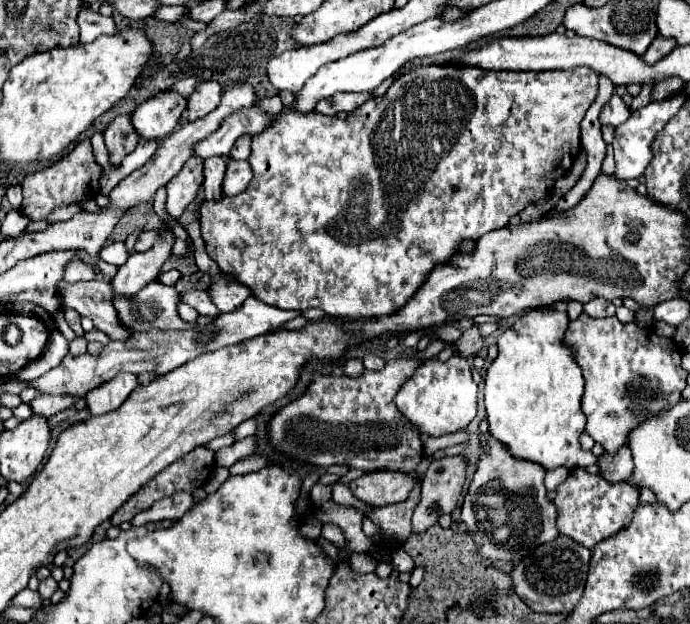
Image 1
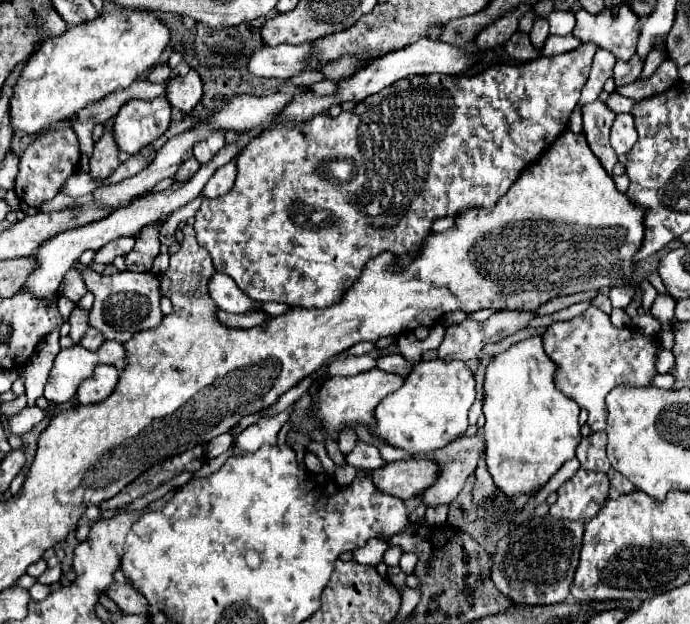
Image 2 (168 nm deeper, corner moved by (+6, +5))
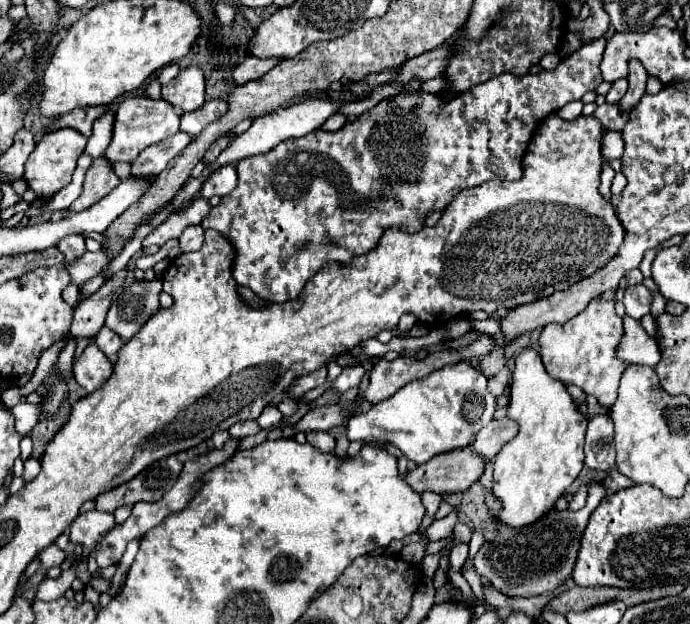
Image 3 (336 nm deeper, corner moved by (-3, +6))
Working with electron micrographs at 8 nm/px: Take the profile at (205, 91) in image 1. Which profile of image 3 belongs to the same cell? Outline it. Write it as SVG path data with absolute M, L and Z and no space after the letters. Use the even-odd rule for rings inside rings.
M188 67L174 81L162 87L162 99L180 113L196 111L204 105L204 73L198 67Z

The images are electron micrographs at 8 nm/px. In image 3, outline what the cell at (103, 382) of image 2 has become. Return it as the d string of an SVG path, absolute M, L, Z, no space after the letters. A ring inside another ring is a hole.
M92 341L82 351L82 355L78 359L74 359L72 373L74 373L74 379L78 381L78 385L82 385L88 393L92 393L112 375L112 363Z

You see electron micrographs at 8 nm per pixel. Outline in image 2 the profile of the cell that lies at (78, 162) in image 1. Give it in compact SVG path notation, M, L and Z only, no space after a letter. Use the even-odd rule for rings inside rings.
M57 128L41 134L33 144L27 146L21 156L19 172L15 178L15 192L19 200L27 206L41 206L43 202L51 200L61 190L65 180L79 170L79 156L79 140L71 128Z

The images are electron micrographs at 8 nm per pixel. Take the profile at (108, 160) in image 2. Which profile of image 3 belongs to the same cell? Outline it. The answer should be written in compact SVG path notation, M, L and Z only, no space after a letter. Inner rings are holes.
M106 157L94 159L92 167L86 171L82 195L68 209L78 213L78 211L92 207L96 201L100 201L104 195L108 195L118 183L120 183L120 179L112 171L112 165L106 161Z

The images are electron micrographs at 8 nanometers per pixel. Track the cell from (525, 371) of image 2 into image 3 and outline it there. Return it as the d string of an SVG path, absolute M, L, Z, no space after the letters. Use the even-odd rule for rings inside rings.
M526 349L522 355L516 357L514 373L512 373L512 387L510 387L510 405L508 417L520 425L518 435L502 447L494 461L494 487L492 495L500 501L502 509L496 515L496 521L508 527L524 527L538 521L544 513L550 513L560 495L576 481L584 467L584 433L586 433L586 417L578 411L572 397L568 395L562 381L550 377L542 365L540 353L534 349Z

